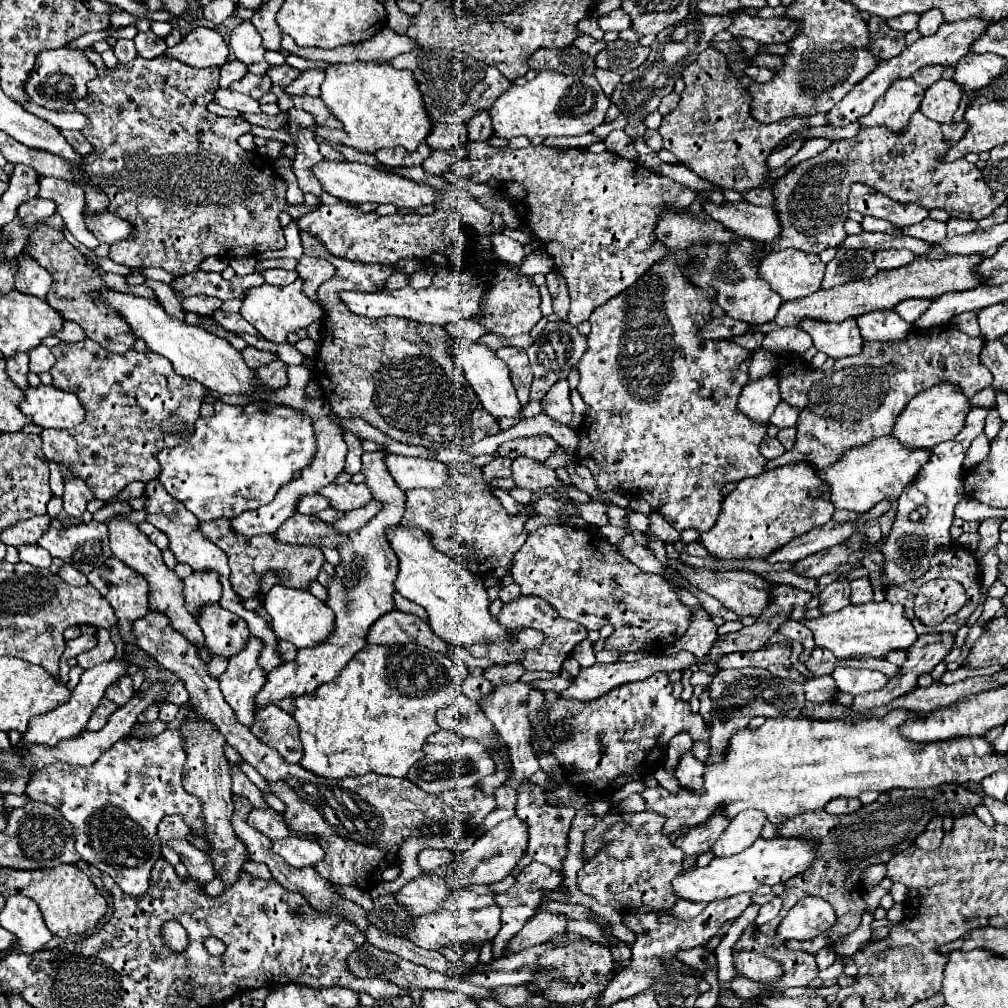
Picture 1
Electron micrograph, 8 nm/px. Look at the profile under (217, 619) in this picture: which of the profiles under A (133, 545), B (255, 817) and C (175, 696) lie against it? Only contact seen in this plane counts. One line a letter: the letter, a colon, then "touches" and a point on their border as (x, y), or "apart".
A: touches (202, 631)
B: apart
C: apart

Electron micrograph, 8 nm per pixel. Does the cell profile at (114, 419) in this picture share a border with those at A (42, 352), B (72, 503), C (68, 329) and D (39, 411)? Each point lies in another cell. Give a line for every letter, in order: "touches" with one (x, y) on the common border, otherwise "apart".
A: touches (54, 357)
B: touches (84, 481)
C: touches (73, 342)
D: touches (80, 405)

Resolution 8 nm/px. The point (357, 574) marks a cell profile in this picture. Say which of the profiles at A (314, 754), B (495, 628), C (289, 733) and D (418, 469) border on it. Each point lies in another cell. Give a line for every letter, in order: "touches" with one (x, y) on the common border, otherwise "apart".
A: touches (334, 678)
B: touches (393, 553)
C: touches (266, 705)
D: touches (391, 475)

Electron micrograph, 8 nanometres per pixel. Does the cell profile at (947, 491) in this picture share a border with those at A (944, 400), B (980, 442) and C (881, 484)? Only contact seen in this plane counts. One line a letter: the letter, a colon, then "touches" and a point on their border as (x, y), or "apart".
A: touches (956, 434)
B: touches (966, 452)
C: touches (914, 474)

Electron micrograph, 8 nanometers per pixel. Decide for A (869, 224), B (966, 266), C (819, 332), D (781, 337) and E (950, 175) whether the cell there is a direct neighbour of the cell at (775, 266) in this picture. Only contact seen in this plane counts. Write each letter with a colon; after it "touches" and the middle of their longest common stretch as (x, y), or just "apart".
A: apart
B: touches (802, 297)
C: apart
D: apart
E: touches (794, 249)

